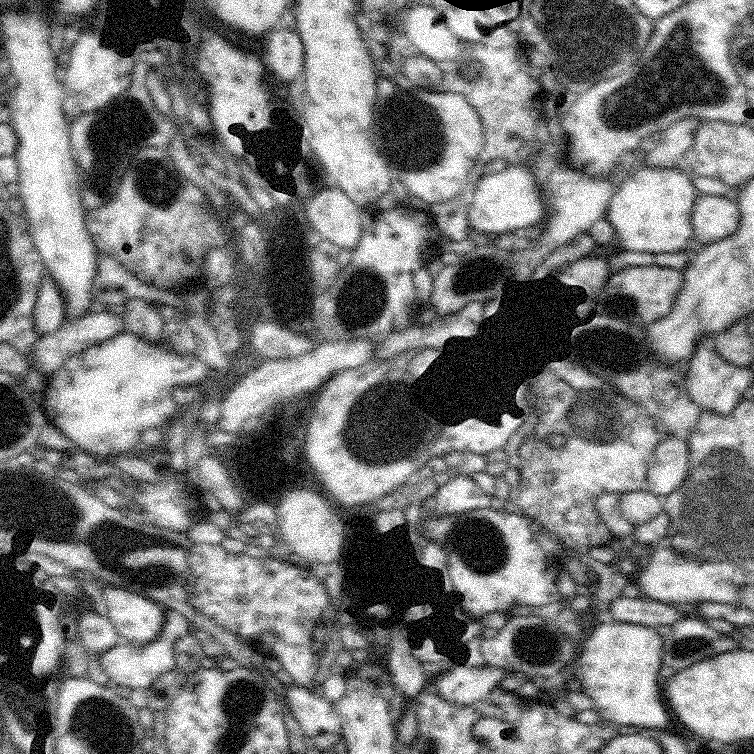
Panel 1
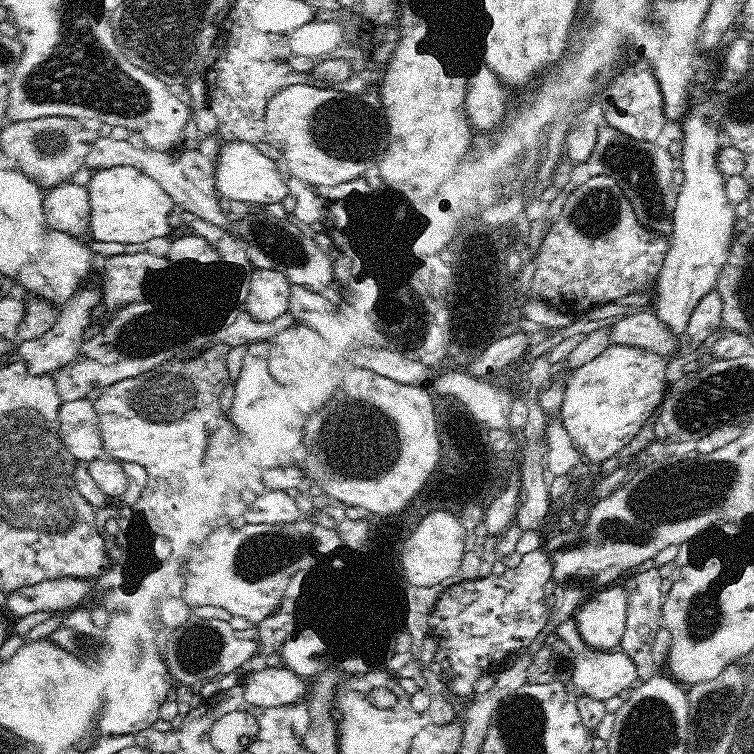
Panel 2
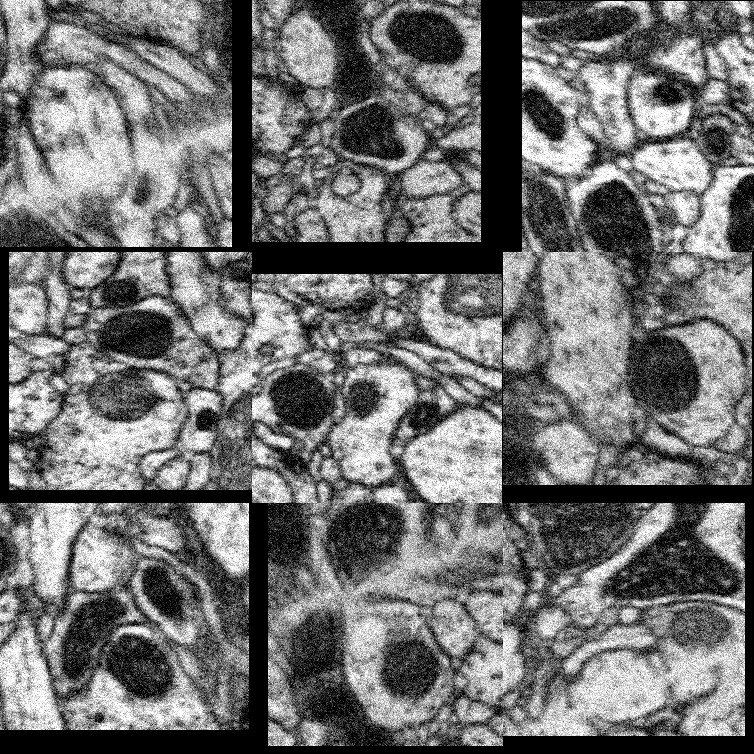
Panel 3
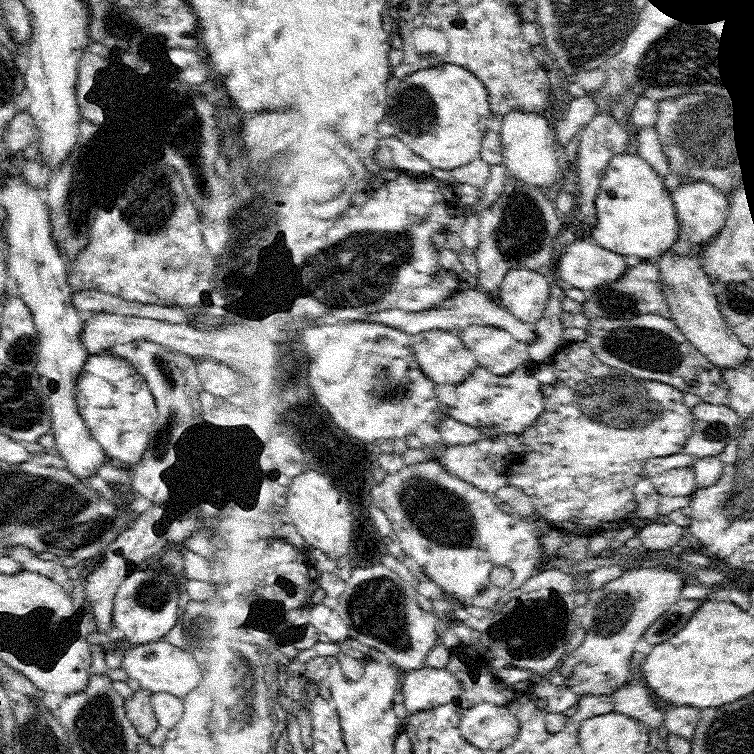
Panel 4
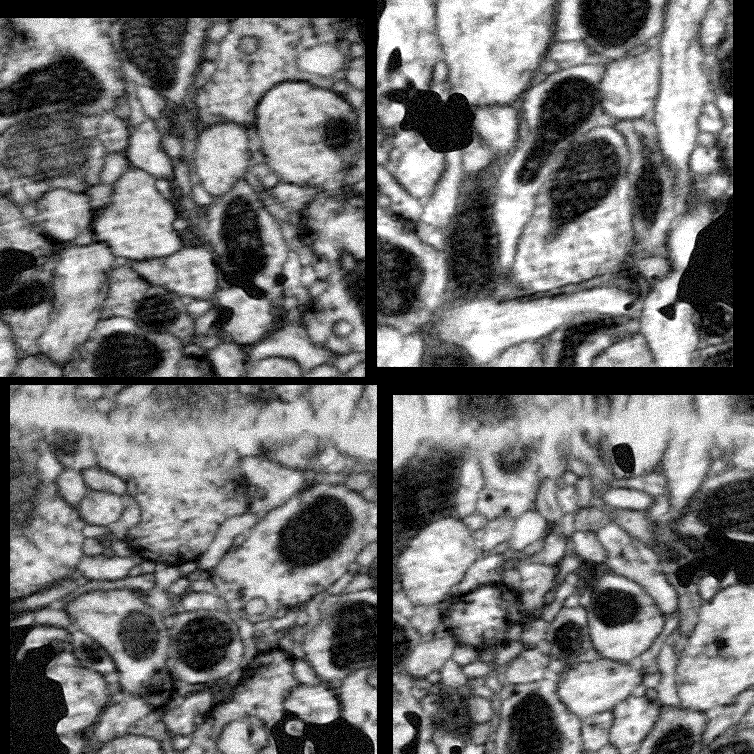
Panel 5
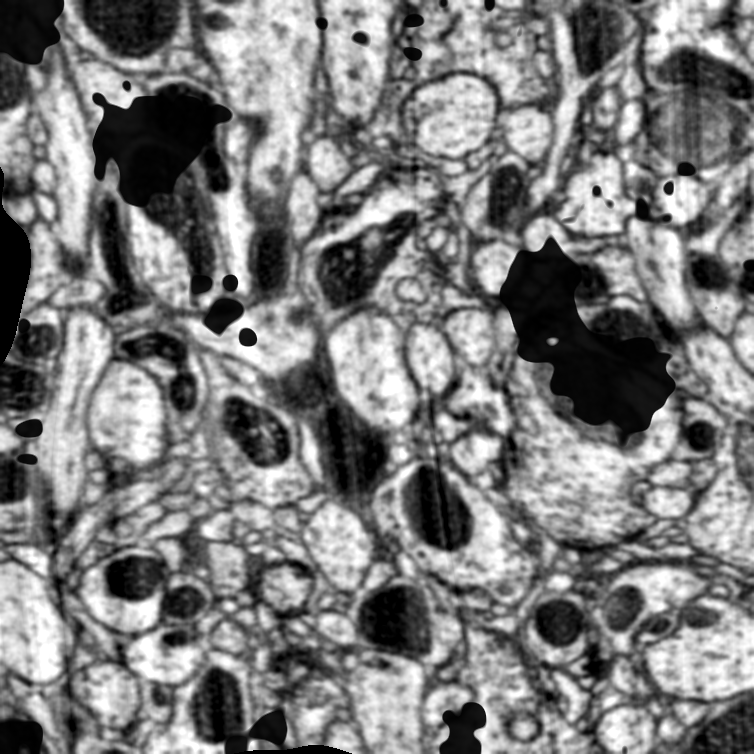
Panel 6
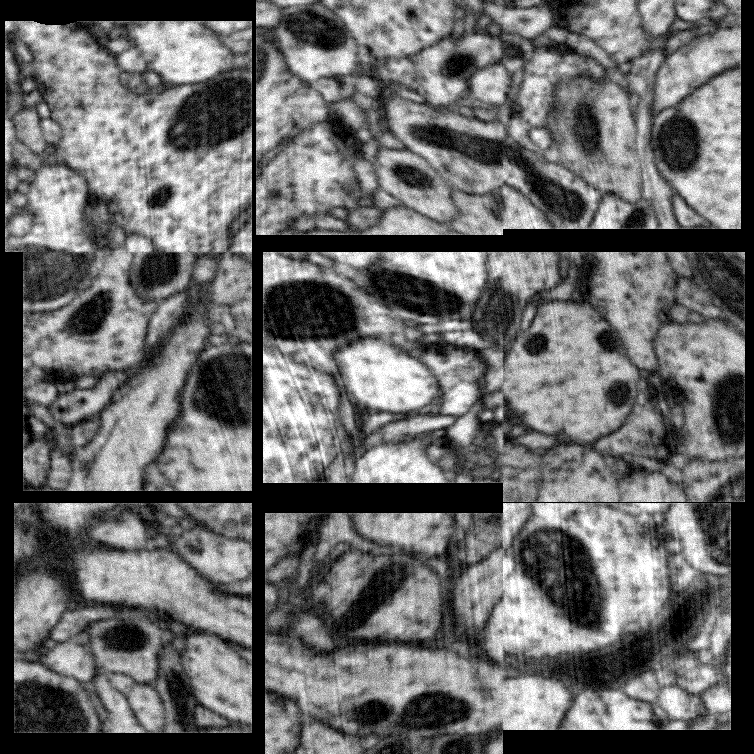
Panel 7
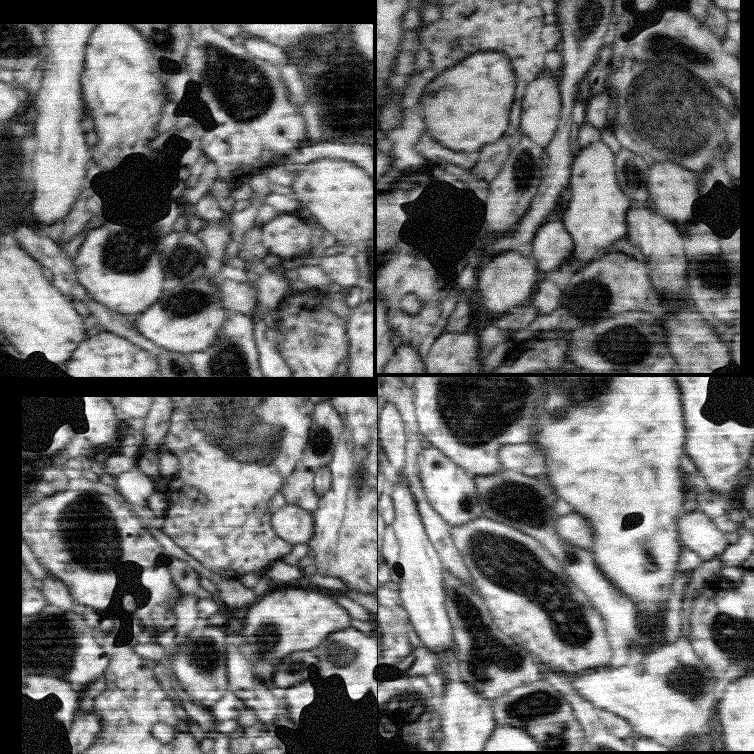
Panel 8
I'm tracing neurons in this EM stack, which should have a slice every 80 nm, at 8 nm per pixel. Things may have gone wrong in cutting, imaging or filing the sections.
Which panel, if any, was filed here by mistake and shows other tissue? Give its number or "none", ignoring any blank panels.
7

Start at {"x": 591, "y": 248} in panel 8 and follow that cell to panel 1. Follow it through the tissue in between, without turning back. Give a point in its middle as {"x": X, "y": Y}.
{"x": 653, "y": 214}

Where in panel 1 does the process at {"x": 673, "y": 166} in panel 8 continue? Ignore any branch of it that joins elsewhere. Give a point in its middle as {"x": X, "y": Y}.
{"x": 716, "y": 218}

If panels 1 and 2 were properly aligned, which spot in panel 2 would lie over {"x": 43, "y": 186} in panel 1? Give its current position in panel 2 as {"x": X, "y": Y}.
{"x": 710, "y": 205}

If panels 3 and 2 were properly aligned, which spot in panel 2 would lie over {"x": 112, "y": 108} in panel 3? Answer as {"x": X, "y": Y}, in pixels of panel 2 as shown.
{"x": 584, "y": 385}

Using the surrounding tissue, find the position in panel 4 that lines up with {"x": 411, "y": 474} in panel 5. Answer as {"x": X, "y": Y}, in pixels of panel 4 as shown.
{"x": 345, "y": 433}

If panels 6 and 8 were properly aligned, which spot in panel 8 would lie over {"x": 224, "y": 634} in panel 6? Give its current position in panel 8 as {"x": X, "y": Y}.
{"x": 228, "y": 293}

